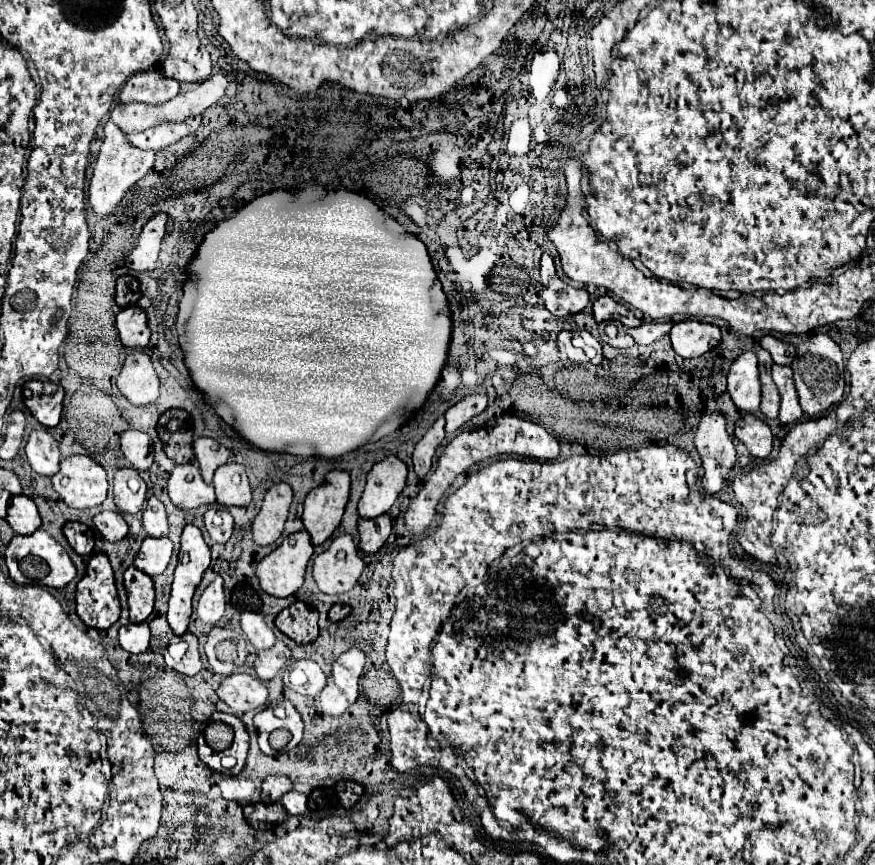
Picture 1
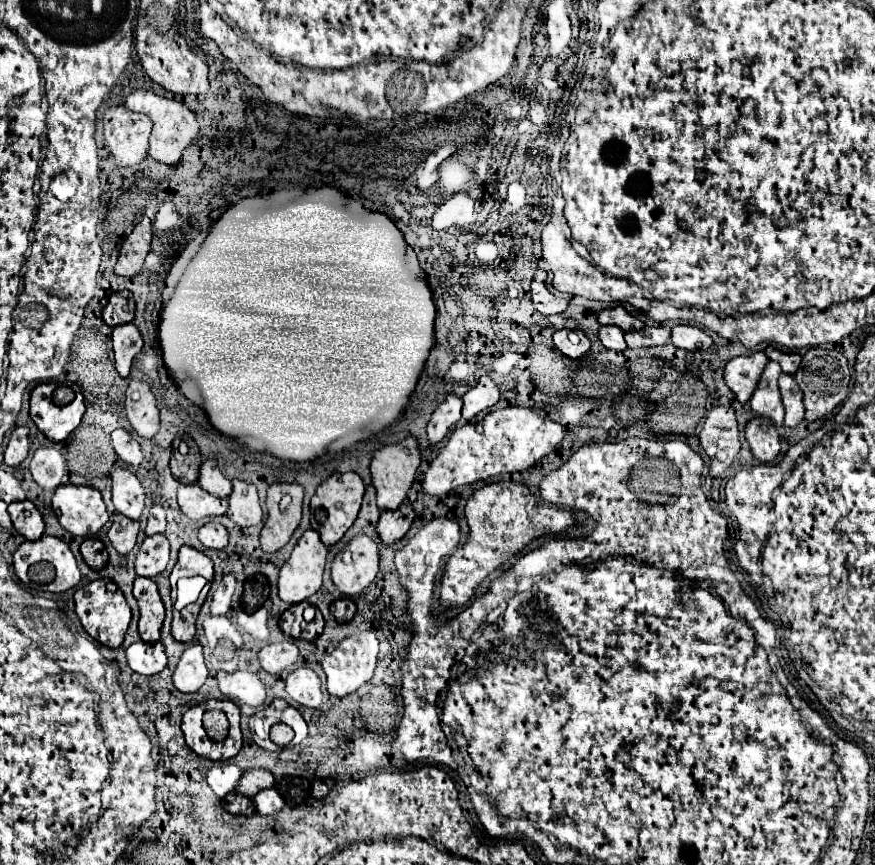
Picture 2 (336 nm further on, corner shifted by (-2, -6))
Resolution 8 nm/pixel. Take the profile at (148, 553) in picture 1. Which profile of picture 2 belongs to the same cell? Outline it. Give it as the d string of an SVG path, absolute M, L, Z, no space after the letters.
M165 535L147 537L135 559L135 571L141 577L155 577L169 563L169 541Z

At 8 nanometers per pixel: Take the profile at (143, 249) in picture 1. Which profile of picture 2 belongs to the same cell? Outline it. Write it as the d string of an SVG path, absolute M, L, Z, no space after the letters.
M145 215L139 225L131 231L131 235L121 245L121 255L115 265L115 273L121 277L135 277L143 269L143 261L149 253L151 243L151 219Z

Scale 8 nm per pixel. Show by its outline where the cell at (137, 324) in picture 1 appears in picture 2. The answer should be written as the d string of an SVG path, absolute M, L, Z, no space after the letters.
M125 323L125 325L113 327L111 341L113 341L113 361L115 361L115 367L117 367L121 377L127 377L129 369L131 369L131 363L133 363L133 357L143 347L141 333L139 333L139 329L133 323Z

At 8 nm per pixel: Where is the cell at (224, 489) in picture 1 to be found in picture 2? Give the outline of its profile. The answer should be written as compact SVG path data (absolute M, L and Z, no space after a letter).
M233 481L233 493L229 495L229 509L227 517L237 523L239 527L257 525L263 517L257 487L247 481Z

